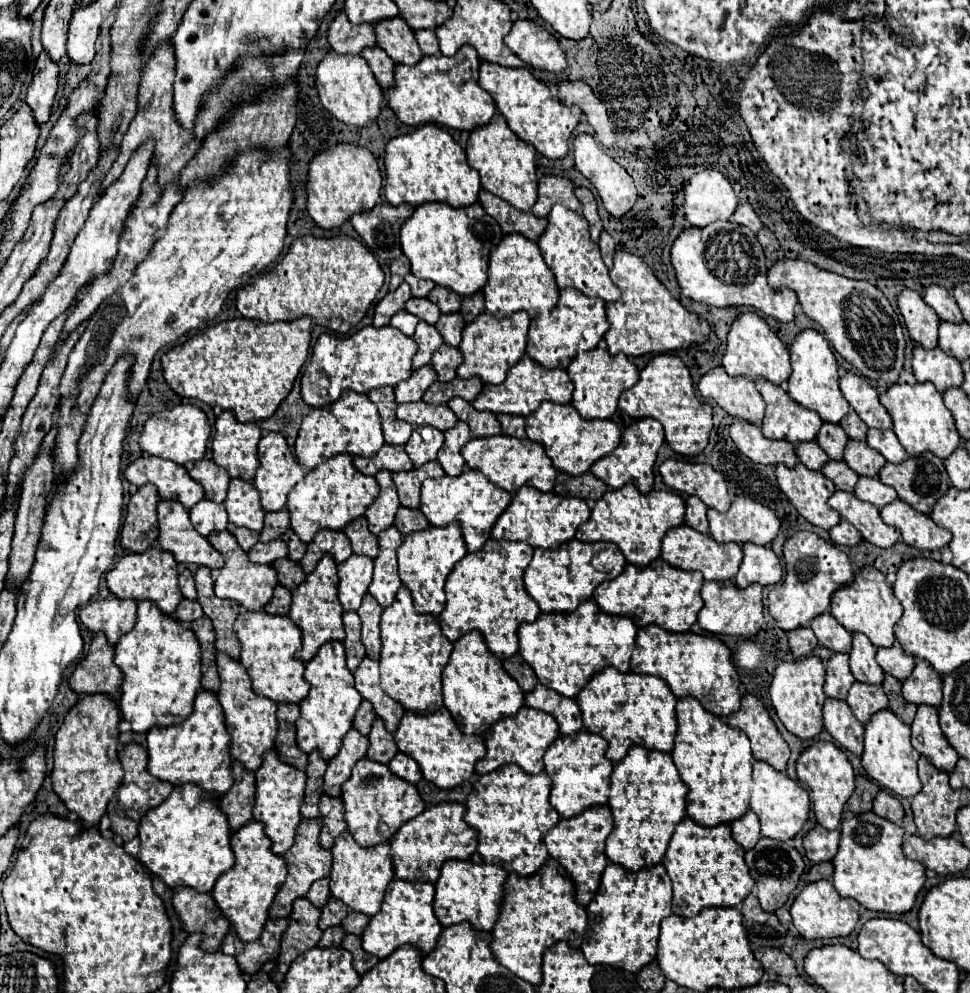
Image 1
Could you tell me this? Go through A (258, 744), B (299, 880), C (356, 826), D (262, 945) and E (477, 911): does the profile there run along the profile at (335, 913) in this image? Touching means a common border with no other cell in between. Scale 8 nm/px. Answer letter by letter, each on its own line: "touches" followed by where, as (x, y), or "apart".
A: apart
B: apart
C: apart
D: apart
E: apart

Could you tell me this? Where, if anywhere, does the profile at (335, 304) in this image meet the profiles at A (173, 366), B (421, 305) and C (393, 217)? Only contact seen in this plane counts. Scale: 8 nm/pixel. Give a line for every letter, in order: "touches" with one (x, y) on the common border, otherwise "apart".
A: touches (279, 320)
B: apart
C: touches (373, 254)

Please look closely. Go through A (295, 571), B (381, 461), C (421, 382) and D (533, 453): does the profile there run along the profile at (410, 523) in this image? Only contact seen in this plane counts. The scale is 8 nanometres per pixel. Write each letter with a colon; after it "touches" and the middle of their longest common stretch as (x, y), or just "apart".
A: apart
B: apart
C: apart
D: apart

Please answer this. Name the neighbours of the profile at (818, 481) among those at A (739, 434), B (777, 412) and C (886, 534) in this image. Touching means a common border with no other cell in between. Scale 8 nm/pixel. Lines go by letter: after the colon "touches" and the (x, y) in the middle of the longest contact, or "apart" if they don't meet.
A: touches (786, 465)
B: apart
C: touches (832, 507)

